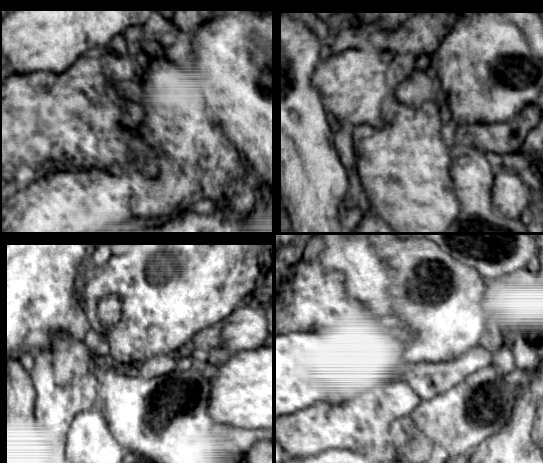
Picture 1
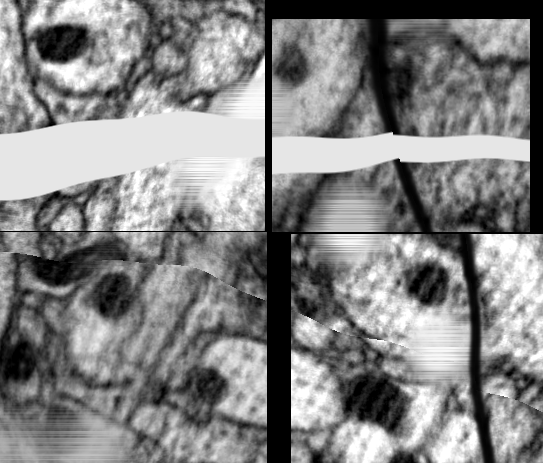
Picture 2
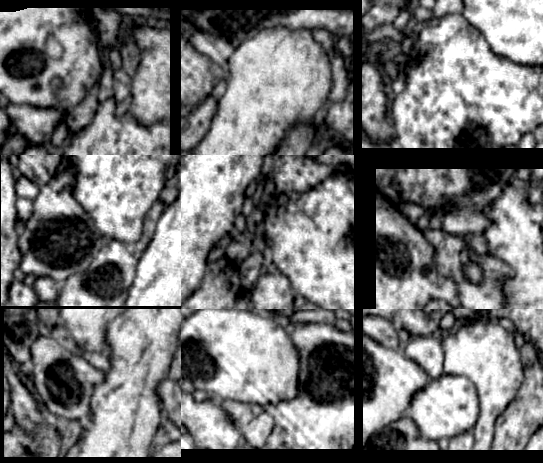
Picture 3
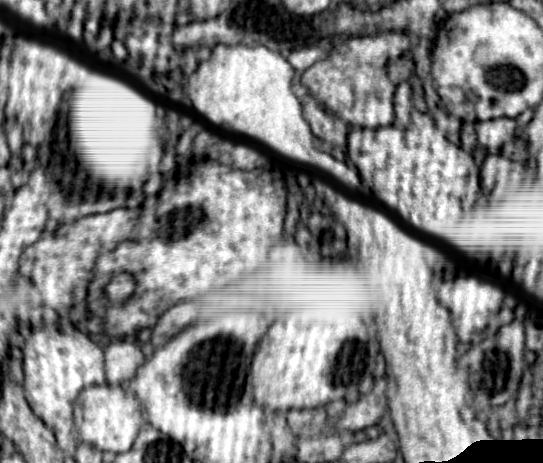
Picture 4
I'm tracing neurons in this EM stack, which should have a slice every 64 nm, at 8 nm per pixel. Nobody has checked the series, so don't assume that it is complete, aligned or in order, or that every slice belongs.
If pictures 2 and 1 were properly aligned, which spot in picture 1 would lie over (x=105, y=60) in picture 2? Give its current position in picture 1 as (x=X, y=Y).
(x=476, y=90)

